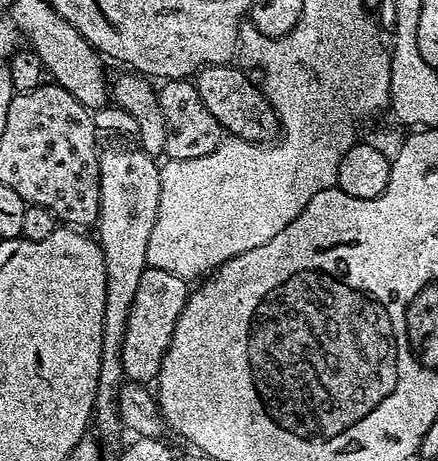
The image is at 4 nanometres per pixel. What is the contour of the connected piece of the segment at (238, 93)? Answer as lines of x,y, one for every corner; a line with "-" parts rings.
236,64
203,67
194,81
202,104
210,108
214,120
218,120
231,137
247,142
267,142
277,137
280,122
276,119
274,108
266,100
263,89
257,83
255,86

